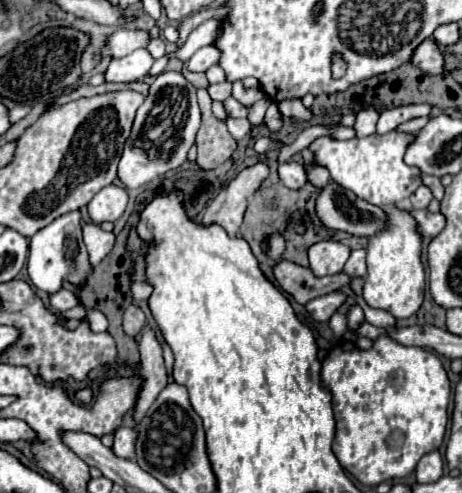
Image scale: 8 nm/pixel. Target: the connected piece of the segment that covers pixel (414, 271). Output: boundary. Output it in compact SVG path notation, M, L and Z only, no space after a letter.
M385 206L387 228L369 238L367 244L367 276L363 284L363 298L371 308L381 308L395 318L409 318L423 302L425 270L421 264L421 234L409 210L399 206Z

